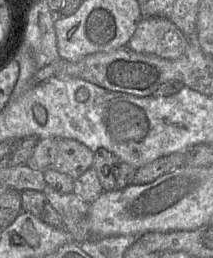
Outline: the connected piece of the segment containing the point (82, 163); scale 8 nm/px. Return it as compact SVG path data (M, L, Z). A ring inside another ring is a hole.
M61 139L52 167L73 179L93 166L94 152L83 143L73 139Z

